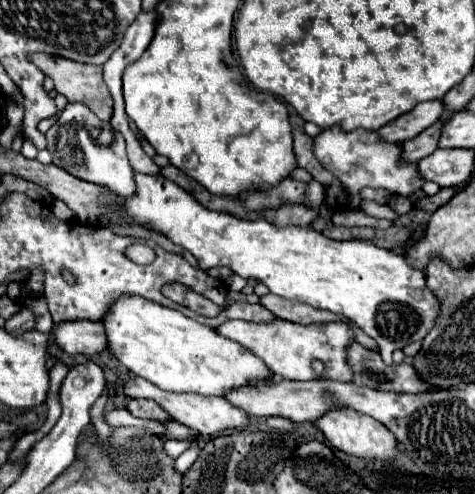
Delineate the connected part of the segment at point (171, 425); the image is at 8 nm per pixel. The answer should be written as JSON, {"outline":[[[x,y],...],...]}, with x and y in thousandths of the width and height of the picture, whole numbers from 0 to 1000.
{"outline":[[[366,852],[345,856],[345,864],[354,868],[354,885],[341,885],[341,893],[349,893],[349,889],[375,889],[375,893],[383,893],[383,889],[396,889],[400,881],[408,881],[404,868],[392,868],[392,860],[375,860]]]}

